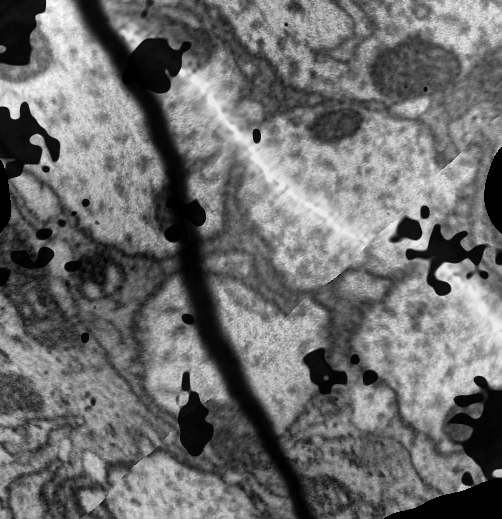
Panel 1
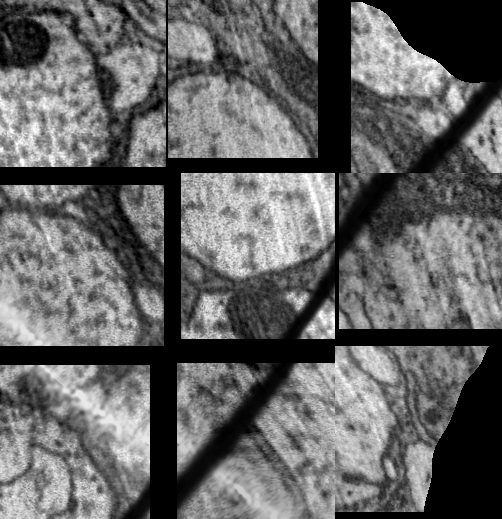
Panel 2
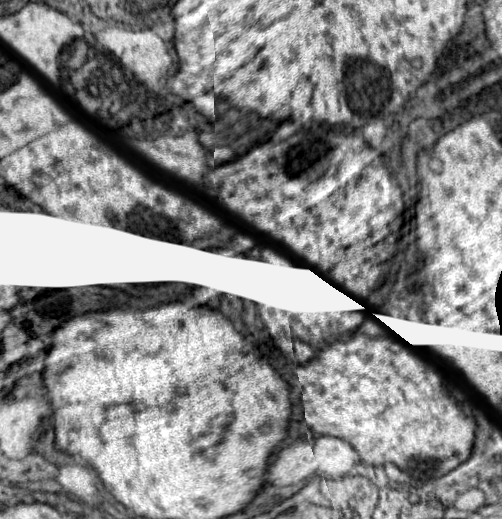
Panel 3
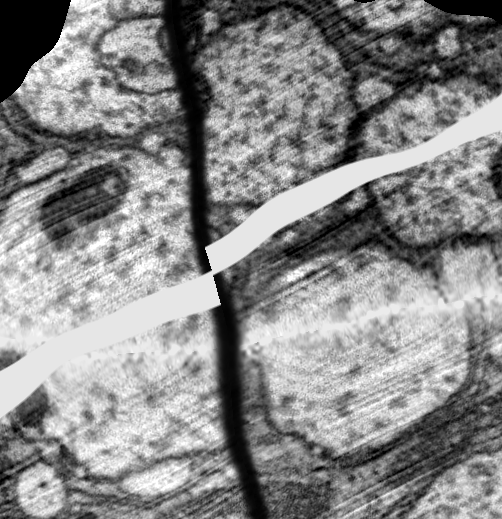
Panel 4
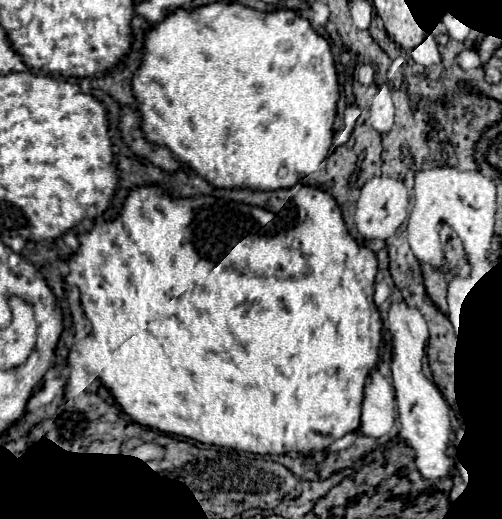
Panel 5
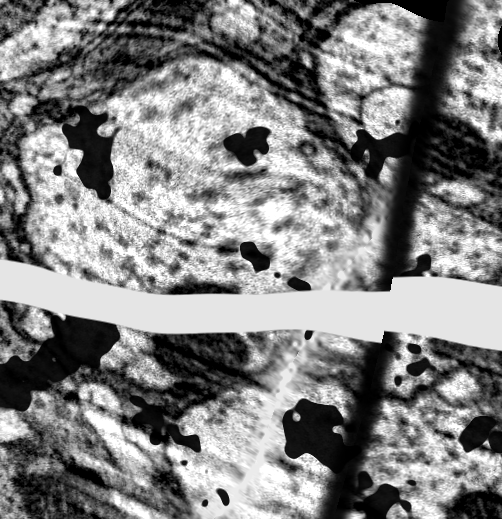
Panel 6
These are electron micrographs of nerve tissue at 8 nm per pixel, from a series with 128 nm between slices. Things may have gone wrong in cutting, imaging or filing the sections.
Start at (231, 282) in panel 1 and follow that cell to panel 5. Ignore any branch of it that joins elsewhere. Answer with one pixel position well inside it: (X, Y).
(244, 96)

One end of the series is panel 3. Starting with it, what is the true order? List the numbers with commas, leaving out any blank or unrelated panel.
3, 1, 4, 2, 6, 5

